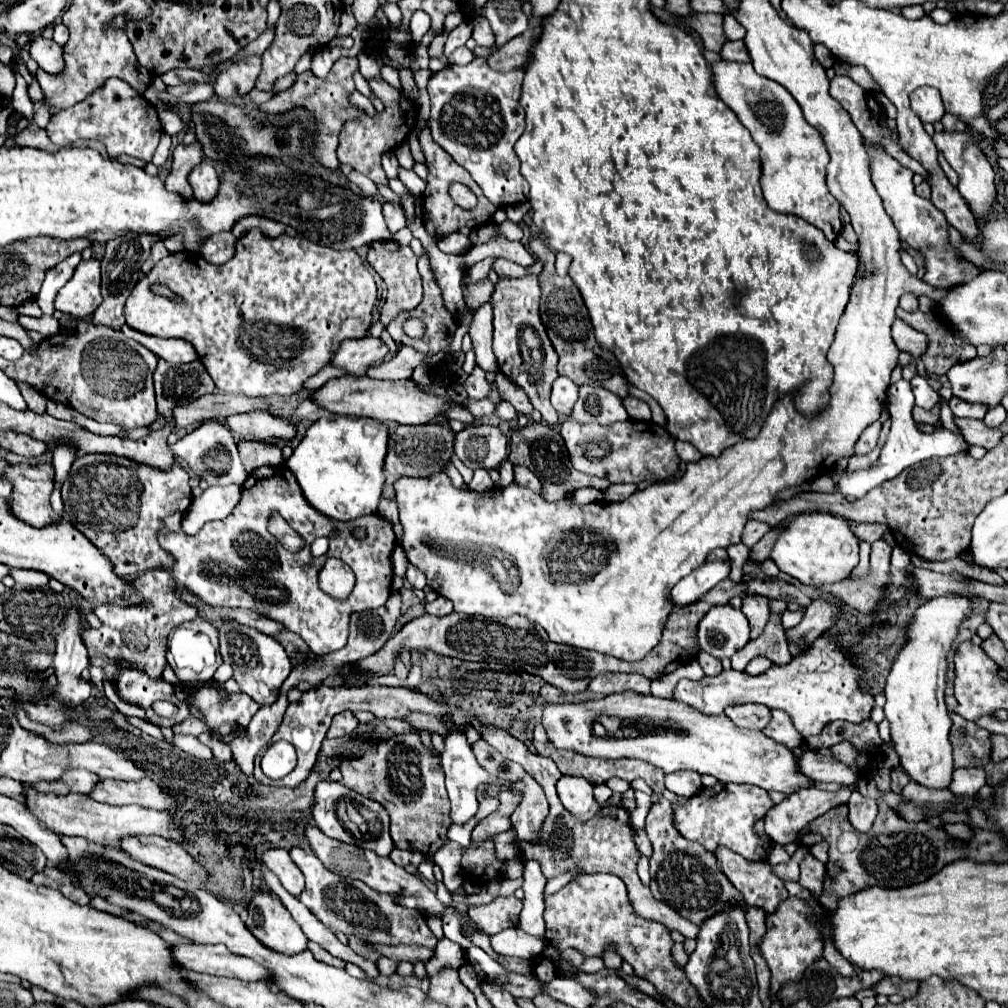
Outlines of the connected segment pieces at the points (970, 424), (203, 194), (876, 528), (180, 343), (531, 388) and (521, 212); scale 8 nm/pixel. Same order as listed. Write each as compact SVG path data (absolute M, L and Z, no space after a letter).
M955 417L955 423L963 431L965 439L971 445L979 445L979 447L991 449L1001 441L1001 431L997 427L989 429L981 419L959 419L959 417Z
M203 161L189 173L189 185L193 189L193 195L201 201L209 201L219 187L219 175L213 169L211 163Z
M849 523L849 525L857 541L869 541L869 543L881 539L881 535L889 531L887 525L871 525L871 523Z
M123 325L121 331L129 339L135 339L137 343L141 343L143 347L147 347L157 357L161 357L161 359L165 359L169 363L191 363L191 361L197 359L197 353L193 351L193 345L185 343L183 339L157 339L157 337L149 337L145 333L133 331L127 325Z
M499 275L499 281L495 285L495 291L491 295L493 305L493 353L499 363L499 371L513 379L523 391L529 395L535 409L541 411L545 425L553 427L559 425L557 411L553 411L553 405L549 403L549 393L553 381L559 377L557 373L557 353L547 337L547 331L541 323L539 315L539 299L541 299L541 287L537 275L525 275L525 277L503 277Z
M523 201L523 203L517 203L517 205L507 207L505 213L507 213L507 219L509 219L511 223L517 223L517 225L519 225L529 209L531 209L531 207L529 207L529 201Z

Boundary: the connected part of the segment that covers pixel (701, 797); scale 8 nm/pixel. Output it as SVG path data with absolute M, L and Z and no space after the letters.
M719 781L713 787L703 787L687 801L687 805L673 803L671 807L675 829L685 839L701 843L709 853L715 853L719 847L727 847L749 861L763 861L773 847L767 835L759 835L753 829L753 825L769 811L769 807L773 807L769 793L761 791L759 787L737 787Z

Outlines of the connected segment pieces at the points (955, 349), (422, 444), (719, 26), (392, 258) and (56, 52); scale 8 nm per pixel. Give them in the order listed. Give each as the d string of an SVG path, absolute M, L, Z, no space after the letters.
M897 309L897 317L901 317L913 329L927 335L929 347L921 357L927 373L945 375L955 363L975 359L975 349L965 345L955 335L951 335L933 313L921 313L921 311L907 313L903 309Z
M427 423L417 427L399 425L389 433L389 445L385 455L385 471L395 477L431 477L445 471L445 465L453 457L455 433L441 423Z
M697 13L689 19L683 19L687 25L691 25L703 39L703 47L709 51L719 53L723 43L727 41L725 33L723 33L723 17L717 13Z
M381 241L381 243L371 243L369 245L369 255L367 255L369 265L381 275L381 279L387 285L387 301L381 313L381 321L387 325L391 319L395 319L401 311L411 311L417 307L423 295L423 285L421 285L421 275L417 271L417 257L411 251L411 247L401 247L395 241Z
M35 37L31 41L31 57L39 63L39 67L51 75L59 75L65 71L65 61L63 61L63 49L53 43L53 39L43 39Z

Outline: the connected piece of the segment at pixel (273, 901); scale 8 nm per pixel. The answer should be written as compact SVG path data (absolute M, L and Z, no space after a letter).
M257 891L249 903L249 931L261 945L285 955L297 955L307 949L307 937L293 921L283 903L269 891Z

